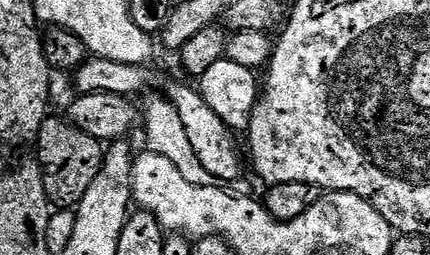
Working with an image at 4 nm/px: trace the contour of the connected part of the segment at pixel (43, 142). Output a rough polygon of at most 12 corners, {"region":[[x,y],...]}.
{"region":[[52,114],[34,156],[53,205],[79,204],[106,148]]}

